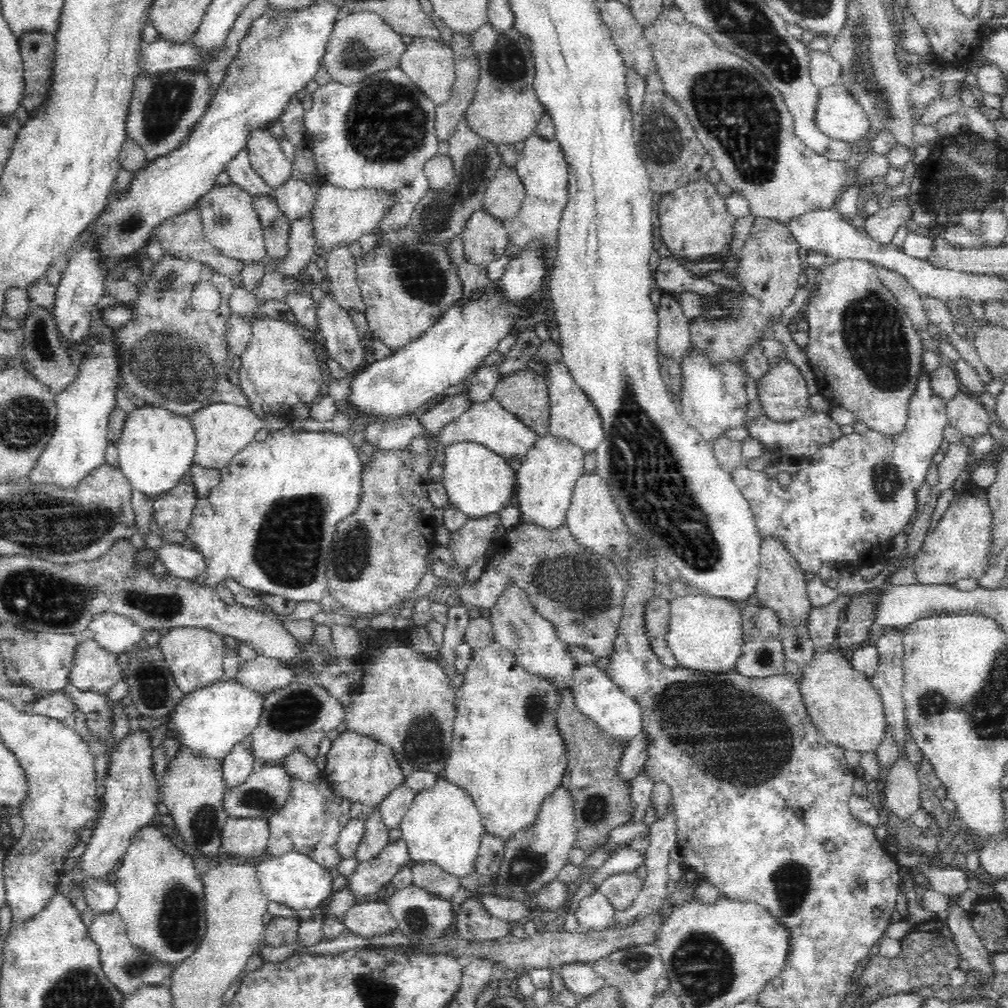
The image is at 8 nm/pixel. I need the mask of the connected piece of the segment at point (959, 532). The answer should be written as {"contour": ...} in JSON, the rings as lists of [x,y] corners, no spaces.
{"contour":[[[970,483],[954,497],[941,521],[927,534],[914,556],[912,568],[920,584],[953,585],[958,580],[982,580],[986,576],[998,550],[992,509],[986,490]]]}

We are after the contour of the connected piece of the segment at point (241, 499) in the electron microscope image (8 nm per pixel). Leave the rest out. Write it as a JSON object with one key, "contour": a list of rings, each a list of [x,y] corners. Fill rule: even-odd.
{"contour":[[[284,426],[284,428],[270,428],[267,431],[264,440],[250,440],[246,446],[242,446],[242,450],[224,466],[219,472],[220,482],[210,490],[208,496],[199,498],[198,503],[194,506],[194,510],[184,532],[188,538],[188,545],[194,549],[198,549],[207,557],[209,562],[209,574],[204,575],[206,584],[214,586],[218,581],[225,580],[230,577],[238,584],[257,590],[258,592],[273,594],[284,600],[292,602],[316,602],[319,603],[324,596],[327,595],[326,580],[326,560],[329,550],[331,549],[338,524],[350,518],[361,506],[363,494],[363,477],[365,472],[365,464],[360,460],[360,454],[352,444],[352,438],[348,438],[345,433],[338,434],[334,430],[300,430],[296,426]]]}

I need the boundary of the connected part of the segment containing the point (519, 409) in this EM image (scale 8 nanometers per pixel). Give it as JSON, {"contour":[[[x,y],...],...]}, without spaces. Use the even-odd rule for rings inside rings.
{"contour":[[[524,366],[502,375],[492,396],[537,436],[549,432],[547,386],[536,370]]]}

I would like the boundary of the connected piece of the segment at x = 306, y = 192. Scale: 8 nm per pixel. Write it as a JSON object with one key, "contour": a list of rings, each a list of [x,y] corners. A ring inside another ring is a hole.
{"contour":[[[290,175],[280,186],[277,186],[274,199],[284,211],[284,215],[292,222],[312,210],[315,194],[306,180]]]}

